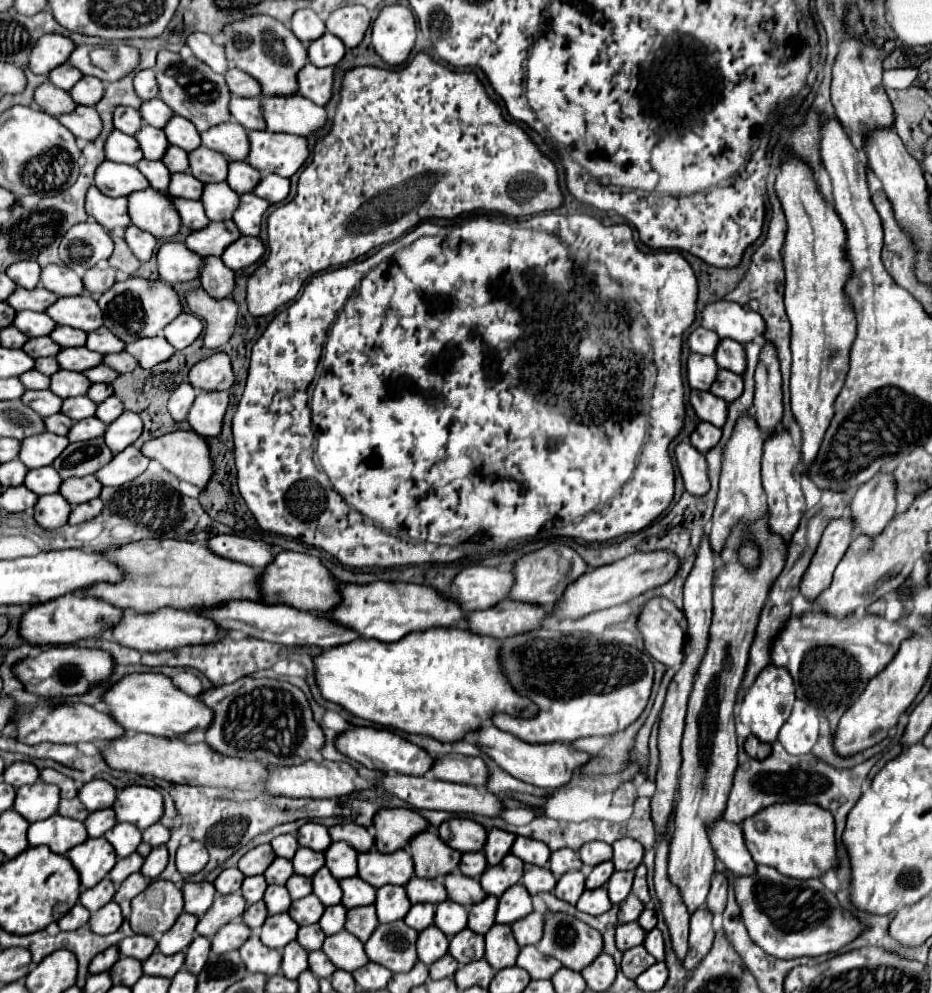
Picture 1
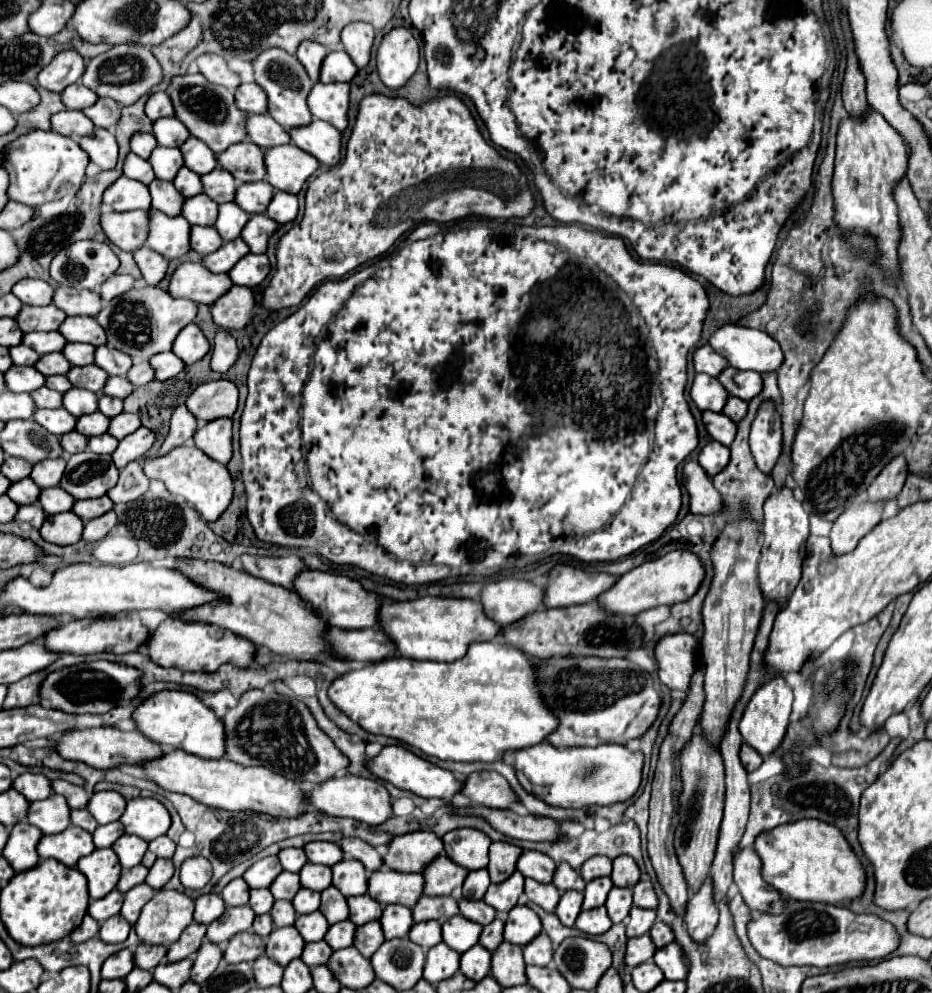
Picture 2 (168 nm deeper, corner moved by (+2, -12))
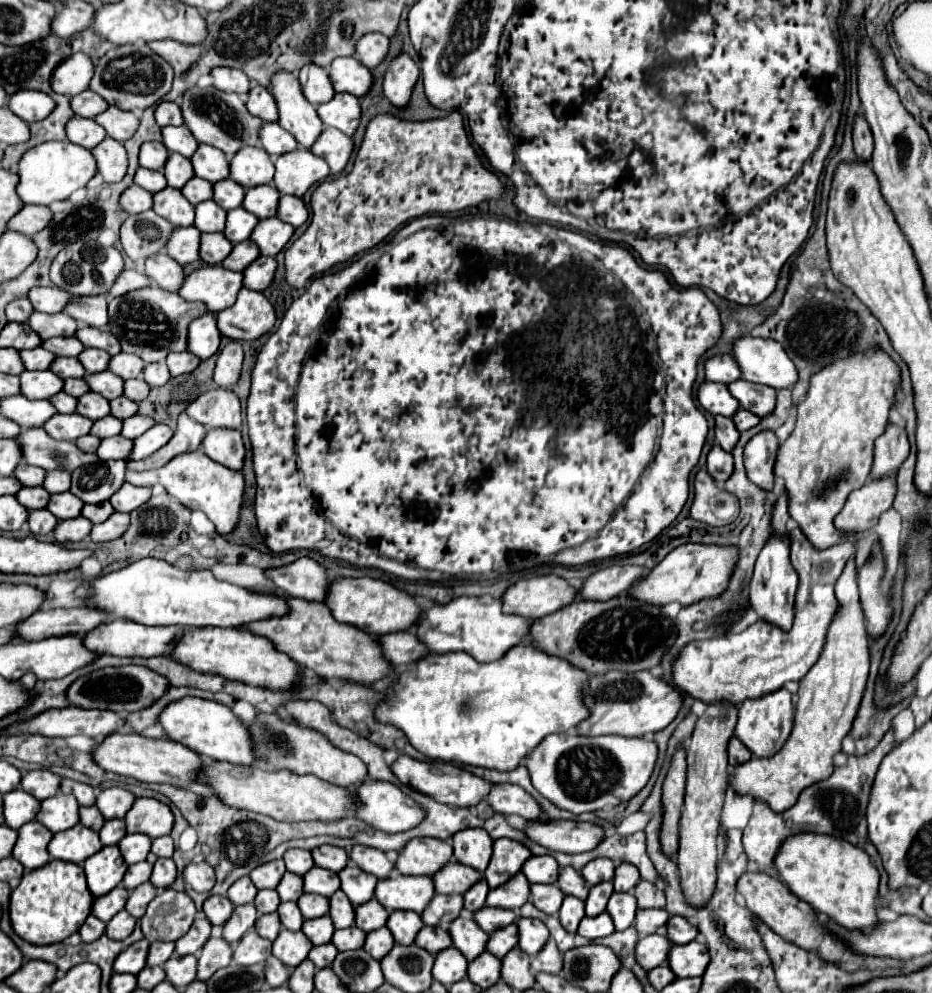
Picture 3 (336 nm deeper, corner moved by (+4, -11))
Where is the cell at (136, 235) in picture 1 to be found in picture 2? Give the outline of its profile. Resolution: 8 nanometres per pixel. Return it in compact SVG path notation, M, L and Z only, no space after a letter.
M144 246L134 252L134 260L148 286L156 286L158 282L164 280L166 270L168 270L168 260L162 254L152 252L152 248Z

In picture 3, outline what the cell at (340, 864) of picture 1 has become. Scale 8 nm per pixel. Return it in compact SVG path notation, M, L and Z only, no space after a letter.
M348 863L340 873L338 873L342 885L340 889L346 893L346 897L350 899L350 903L362 905L366 901L370 901L374 897L374 887L376 887L376 877L370 877L368 873L362 873L362 869L358 869L358 865Z

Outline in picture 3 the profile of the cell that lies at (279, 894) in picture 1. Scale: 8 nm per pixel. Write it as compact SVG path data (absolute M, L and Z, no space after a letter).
M280 903L278 915L280 915L282 927L286 927L290 931L300 931L304 917L302 917L302 913L300 913L296 903Z

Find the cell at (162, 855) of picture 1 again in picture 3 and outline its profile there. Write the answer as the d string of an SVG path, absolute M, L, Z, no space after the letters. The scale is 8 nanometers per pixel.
M158 859L154 863L154 871L150 877L150 883L158 889L166 889L174 883L176 879L176 865L172 859Z

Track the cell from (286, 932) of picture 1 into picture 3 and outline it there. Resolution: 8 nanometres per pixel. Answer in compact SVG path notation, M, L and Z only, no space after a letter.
M280 929L278 939L274 939L272 943L272 955L278 957L288 967L298 967L308 957L310 949L312 943L302 931L294 933L288 929Z

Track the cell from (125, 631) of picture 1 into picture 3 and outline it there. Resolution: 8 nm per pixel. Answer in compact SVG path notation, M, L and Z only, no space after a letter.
M186 629L170 657L182 665L198 669L200 673L214 673L226 679L270 689L288 687L300 675L298 665L288 655L278 653L268 639L244 629Z

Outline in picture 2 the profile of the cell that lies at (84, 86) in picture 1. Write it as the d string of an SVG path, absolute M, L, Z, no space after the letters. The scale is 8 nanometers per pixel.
M100 98L96 106L90 106L88 110L84 110L84 114L94 122L96 128L110 130L120 120L120 106L110 98Z

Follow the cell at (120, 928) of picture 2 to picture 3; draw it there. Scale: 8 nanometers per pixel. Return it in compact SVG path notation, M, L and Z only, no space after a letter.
M120 911L120 913L106 925L106 935L108 935L110 939L116 939L116 941L126 939L126 937L132 933L134 925L136 925L136 919L134 919L128 911Z

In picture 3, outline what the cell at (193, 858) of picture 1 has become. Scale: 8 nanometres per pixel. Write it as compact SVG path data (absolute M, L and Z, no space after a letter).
M206 861L188 863L186 869L184 869L184 881L194 891L210 891L214 887L214 883L216 883L214 869Z

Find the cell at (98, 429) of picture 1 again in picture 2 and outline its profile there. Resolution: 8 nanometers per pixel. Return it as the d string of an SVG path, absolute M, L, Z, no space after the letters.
M102 434L88 440L88 448L96 454L112 454L118 448L118 444L120 442L112 434Z

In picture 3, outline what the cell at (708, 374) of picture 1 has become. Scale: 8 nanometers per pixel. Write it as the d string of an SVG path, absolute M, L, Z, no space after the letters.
M710 381L700 383L696 397L698 397L698 403L712 415L732 417L734 411L740 407L738 401L734 401L734 397L730 395L726 385L718 385L718 383L710 383Z

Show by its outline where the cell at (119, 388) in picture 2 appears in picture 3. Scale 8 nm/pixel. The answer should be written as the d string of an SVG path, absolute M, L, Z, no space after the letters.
M126 379L124 381L124 397L132 399L132 401L142 401L148 395L150 387L146 385L146 381L142 379Z

